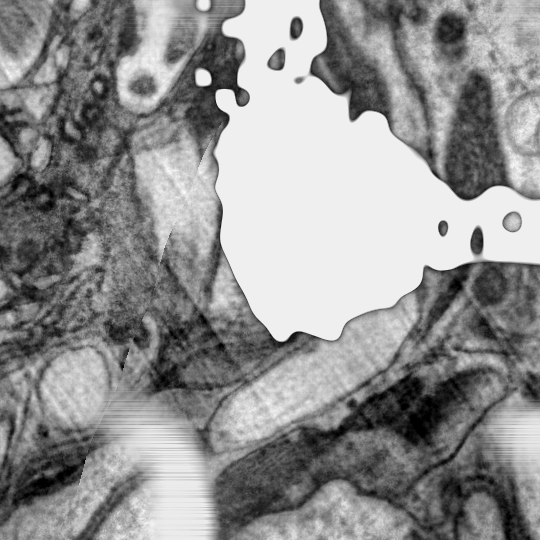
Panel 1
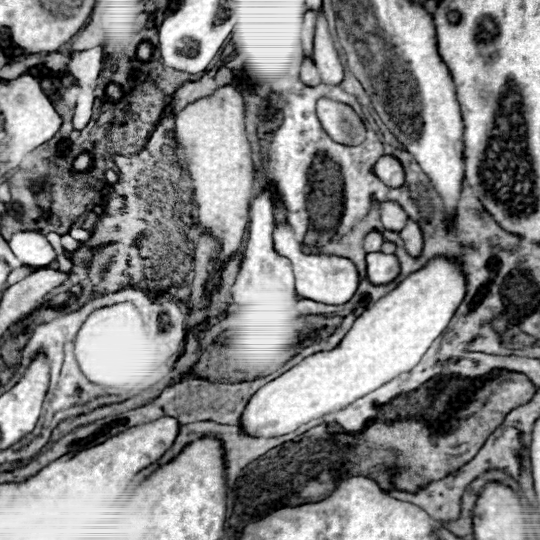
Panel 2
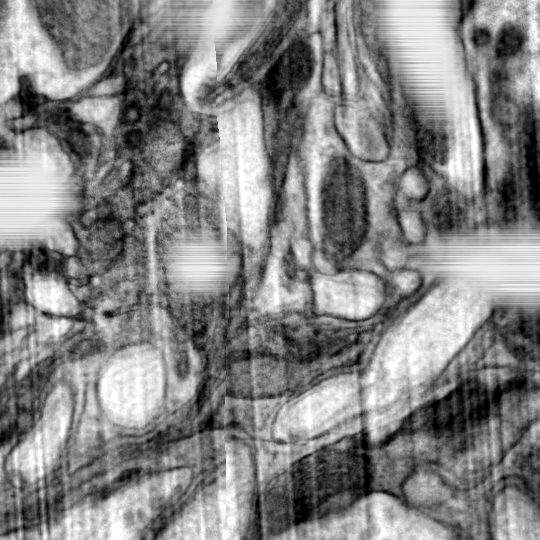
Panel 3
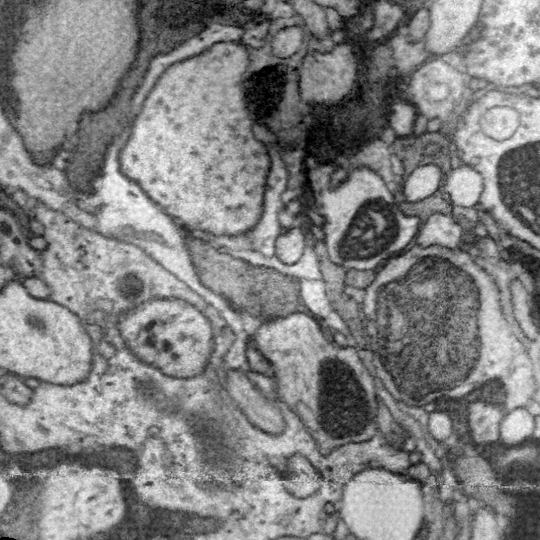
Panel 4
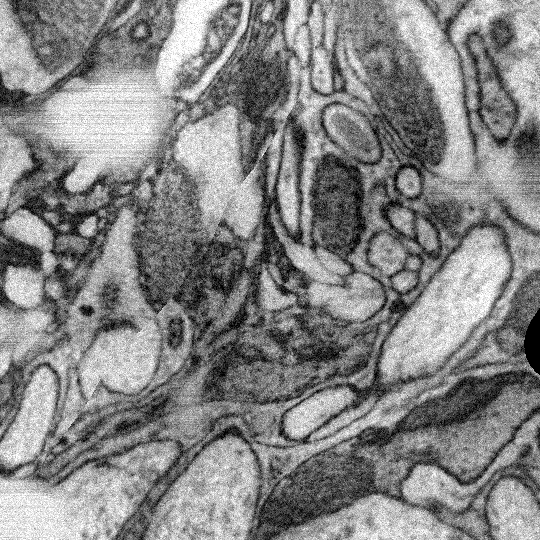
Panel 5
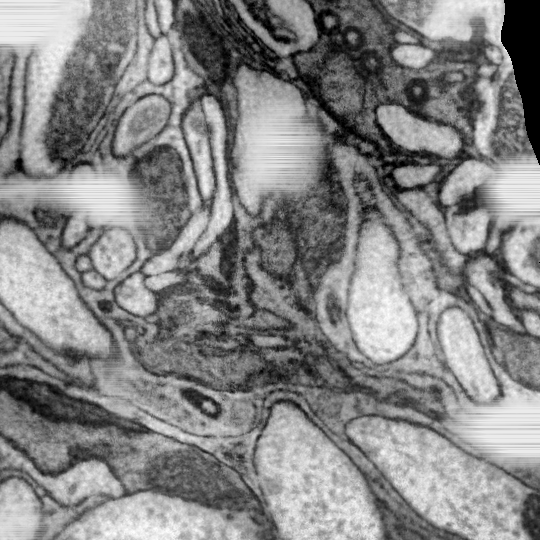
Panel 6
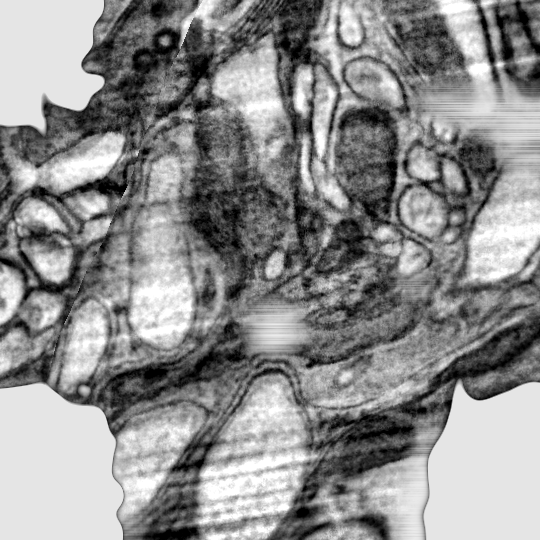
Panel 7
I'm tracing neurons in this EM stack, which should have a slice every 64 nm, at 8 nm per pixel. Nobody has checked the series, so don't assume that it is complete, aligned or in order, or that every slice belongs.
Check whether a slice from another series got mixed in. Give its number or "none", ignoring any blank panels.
4

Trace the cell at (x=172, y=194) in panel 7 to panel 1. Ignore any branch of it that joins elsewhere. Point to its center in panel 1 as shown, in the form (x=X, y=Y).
(x=74, y=390)

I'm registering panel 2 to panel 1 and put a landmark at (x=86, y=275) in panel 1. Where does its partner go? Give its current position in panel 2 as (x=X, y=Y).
(x=126, y=238)

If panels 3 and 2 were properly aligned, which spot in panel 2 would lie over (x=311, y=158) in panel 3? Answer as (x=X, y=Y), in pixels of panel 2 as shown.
(x=290, y=143)

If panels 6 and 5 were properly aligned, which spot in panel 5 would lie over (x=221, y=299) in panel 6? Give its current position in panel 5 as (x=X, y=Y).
(x=284, y=309)

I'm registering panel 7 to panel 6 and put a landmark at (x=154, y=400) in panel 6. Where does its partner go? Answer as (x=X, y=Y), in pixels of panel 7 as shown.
(x=398, y=363)

